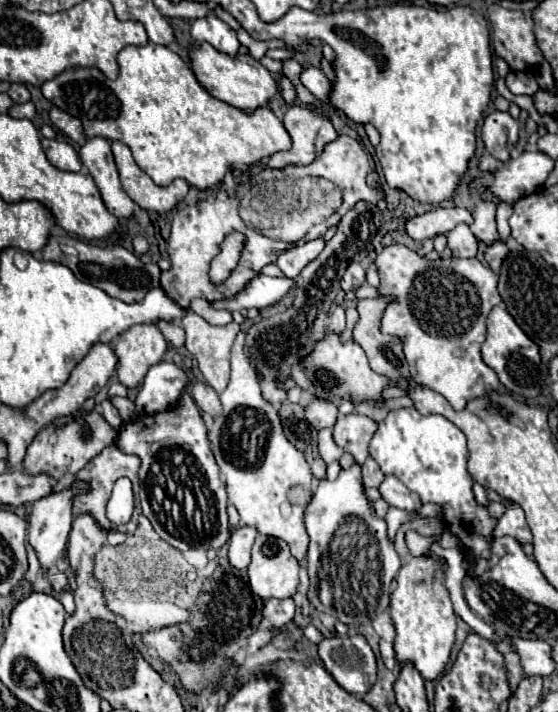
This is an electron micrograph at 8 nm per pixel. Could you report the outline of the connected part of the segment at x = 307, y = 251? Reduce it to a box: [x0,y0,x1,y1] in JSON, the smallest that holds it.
[276,239,324,277]

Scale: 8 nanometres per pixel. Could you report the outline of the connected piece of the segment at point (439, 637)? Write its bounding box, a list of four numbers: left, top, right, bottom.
[390,555,456,681]

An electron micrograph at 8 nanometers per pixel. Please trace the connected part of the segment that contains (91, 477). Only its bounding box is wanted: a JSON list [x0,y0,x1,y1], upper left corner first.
[72,445,140,533]

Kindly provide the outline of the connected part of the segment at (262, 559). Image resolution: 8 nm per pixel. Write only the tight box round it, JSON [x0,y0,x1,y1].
[248,535,300,599]

